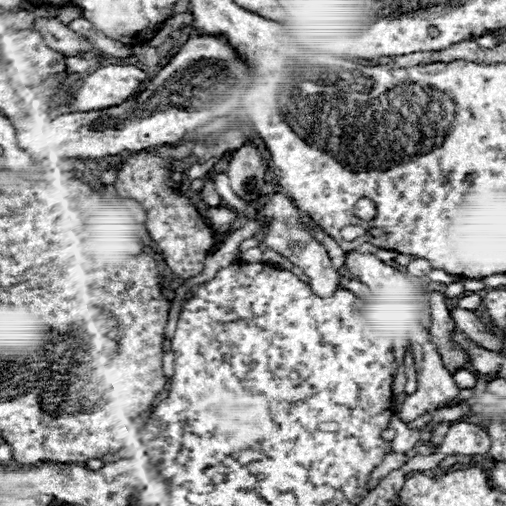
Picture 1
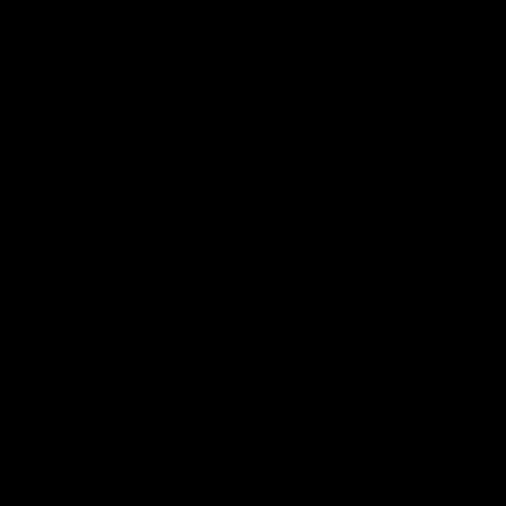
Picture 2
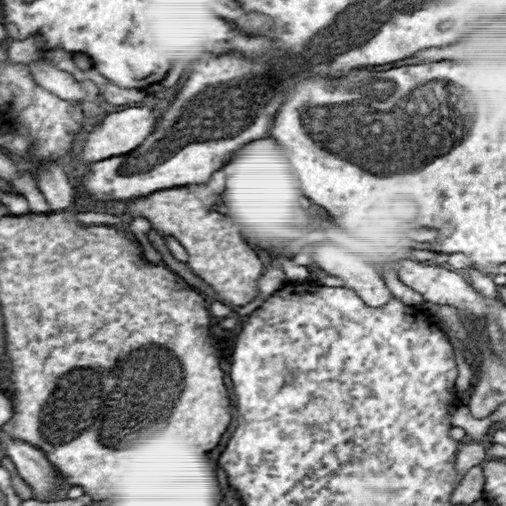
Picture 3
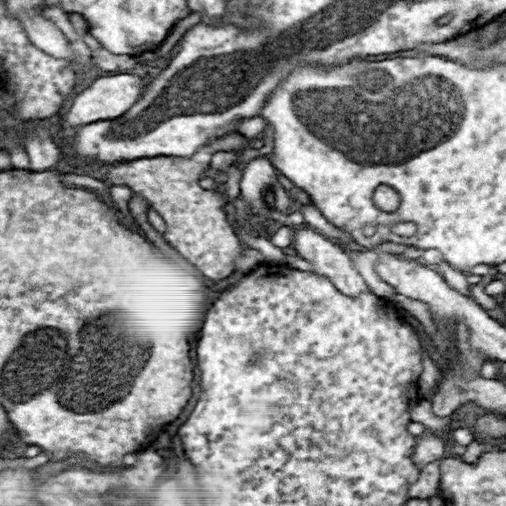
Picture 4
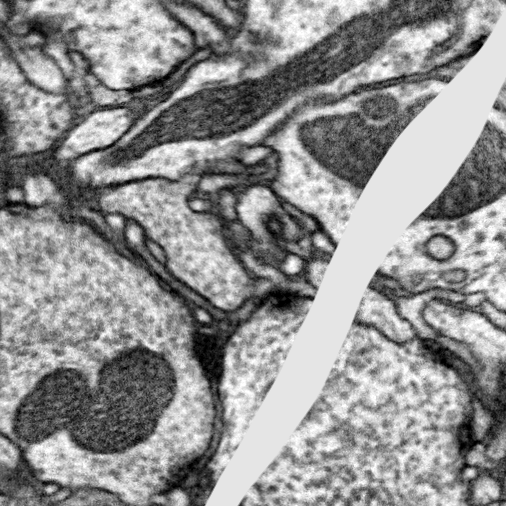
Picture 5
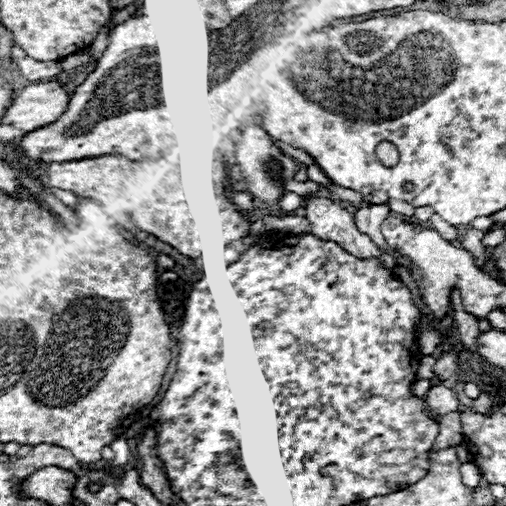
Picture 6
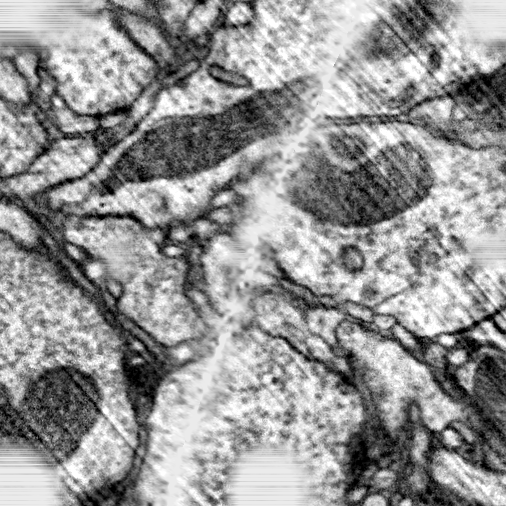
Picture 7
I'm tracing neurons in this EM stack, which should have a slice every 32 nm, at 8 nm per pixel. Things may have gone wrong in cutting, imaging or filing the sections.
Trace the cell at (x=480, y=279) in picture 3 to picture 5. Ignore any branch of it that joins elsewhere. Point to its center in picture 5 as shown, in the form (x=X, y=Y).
(x=501, y=320)

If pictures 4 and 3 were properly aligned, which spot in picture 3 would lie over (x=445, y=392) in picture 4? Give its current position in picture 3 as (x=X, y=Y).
(x=481, y=394)

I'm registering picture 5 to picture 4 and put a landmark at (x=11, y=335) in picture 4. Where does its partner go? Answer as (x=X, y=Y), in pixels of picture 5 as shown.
(x=31, y=379)

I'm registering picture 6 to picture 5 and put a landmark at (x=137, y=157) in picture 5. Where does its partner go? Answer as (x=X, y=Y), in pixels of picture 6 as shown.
(x=86, y=134)

